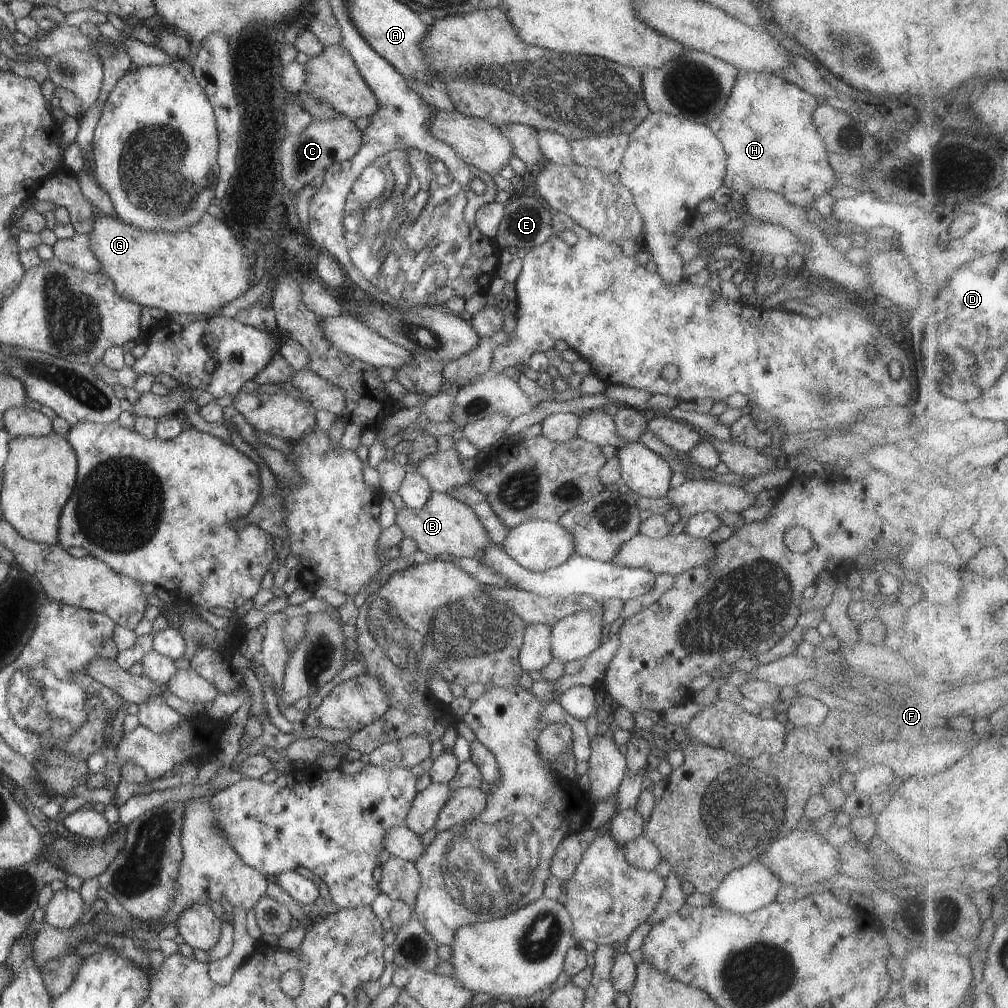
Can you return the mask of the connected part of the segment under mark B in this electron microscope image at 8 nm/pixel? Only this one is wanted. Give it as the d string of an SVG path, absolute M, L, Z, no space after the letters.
M431 491L421 508L413 510L404 506L395 511L394 524L401 529L404 537L412 538L416 548L425 552L430 559L471 557L483 562L482 552L492 543L472 508L447 493Z

